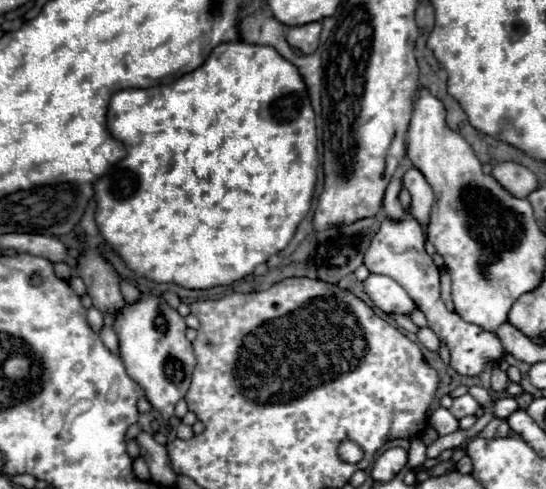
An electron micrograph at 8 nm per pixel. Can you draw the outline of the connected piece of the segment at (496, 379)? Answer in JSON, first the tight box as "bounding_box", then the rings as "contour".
{"bounding_box":[491,366,509,392],"contour":[[[495,366],[493,374],[491,374],[491,390],[493,392],[503,392],[503,390],[507,390],[507,382],[509,382],[507,374],[499,366]]]}

